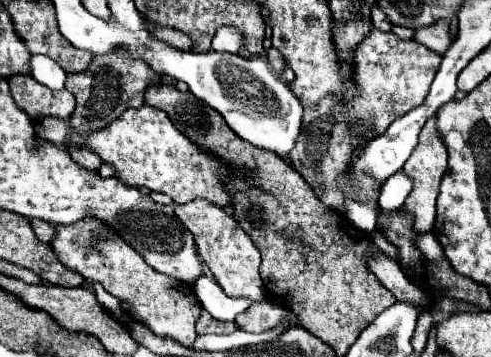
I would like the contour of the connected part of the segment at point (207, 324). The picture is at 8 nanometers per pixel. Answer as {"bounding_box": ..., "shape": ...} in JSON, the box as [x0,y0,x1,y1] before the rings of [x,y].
{"bounding_box":[197,310,237,334],"shape":[[[205,310],[201,312],[201,316],[197,320],[197,334],[231,334],[235,330],[237,330],[237,326],[233,322],[221,324],[219,320],[213,320]]]}

